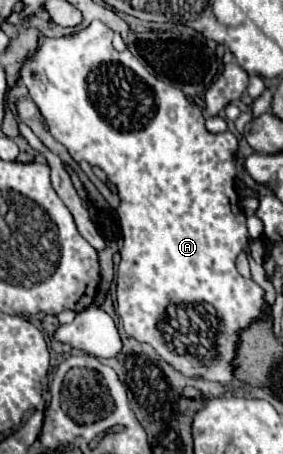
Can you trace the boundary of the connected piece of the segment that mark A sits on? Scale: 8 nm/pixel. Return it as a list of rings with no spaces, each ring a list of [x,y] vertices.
[[[90,22],[88,26],[80,26],[74,28],[70,34],[60,36],[60,38],[44,38],[42,46],[38,46],[36,50],[32,50],[26,56],[26,62],[20,66],[20,82],[28,88],[30,98],[36,102],[36,106],[40,108],[50,134],[62,142],[66,146],[66,150],[70,152],[70,156],[76,162],[90,162],[92,166],[102,168],[108,174],[108,180],[112,184],[116,184],[118,188],[118,196],[120,196],[120,206],[118,206],[118,218],[120,218],[120,226],[122,226],[122,236],[124,236],[124,246],[120,250],[122,254],[122,262],[118,264],[118,272],[116,272],[116,312],[122,318],[124,330],[126,334],[130,334],[132,338],[140,340],[140,342],[148,342],[152,344],[158,354],[172,364],[176,370],[180,370],[186,376],[202,376],[206,380],[214,380],[220,384],[230,384],[234,382],[234,366],[232,366],[232,358],[236,356],[236,346],[238,346],[238,332],[246,326],[250,326],[252,322],[256,322],[262,314],[262,306],[264,306],[264,292],[258,284],[254,284],[252,280],[240,276],[240,272],[236,270],[236,256],[242,252],[242,248],[250,242],[248,236],[248,228],[246,228],[246,218],[238,206],[238,194],[234,190],[234,176],[236,176],[236,154],[238,154],[238,140],[234,134],[230,132],[222,132],[222,134],[210,134],[204,126],[204,114],[202,110],[184,96],[184,92],[180,88],[176,88],[174,84],[162,82],[156,76],[152,76],[138,58],[134,58],[134,54],[130,54],[128,50],[124,52],[116,52],[112,46],[112,36],[114,32],[102,24],[102,22]]]

